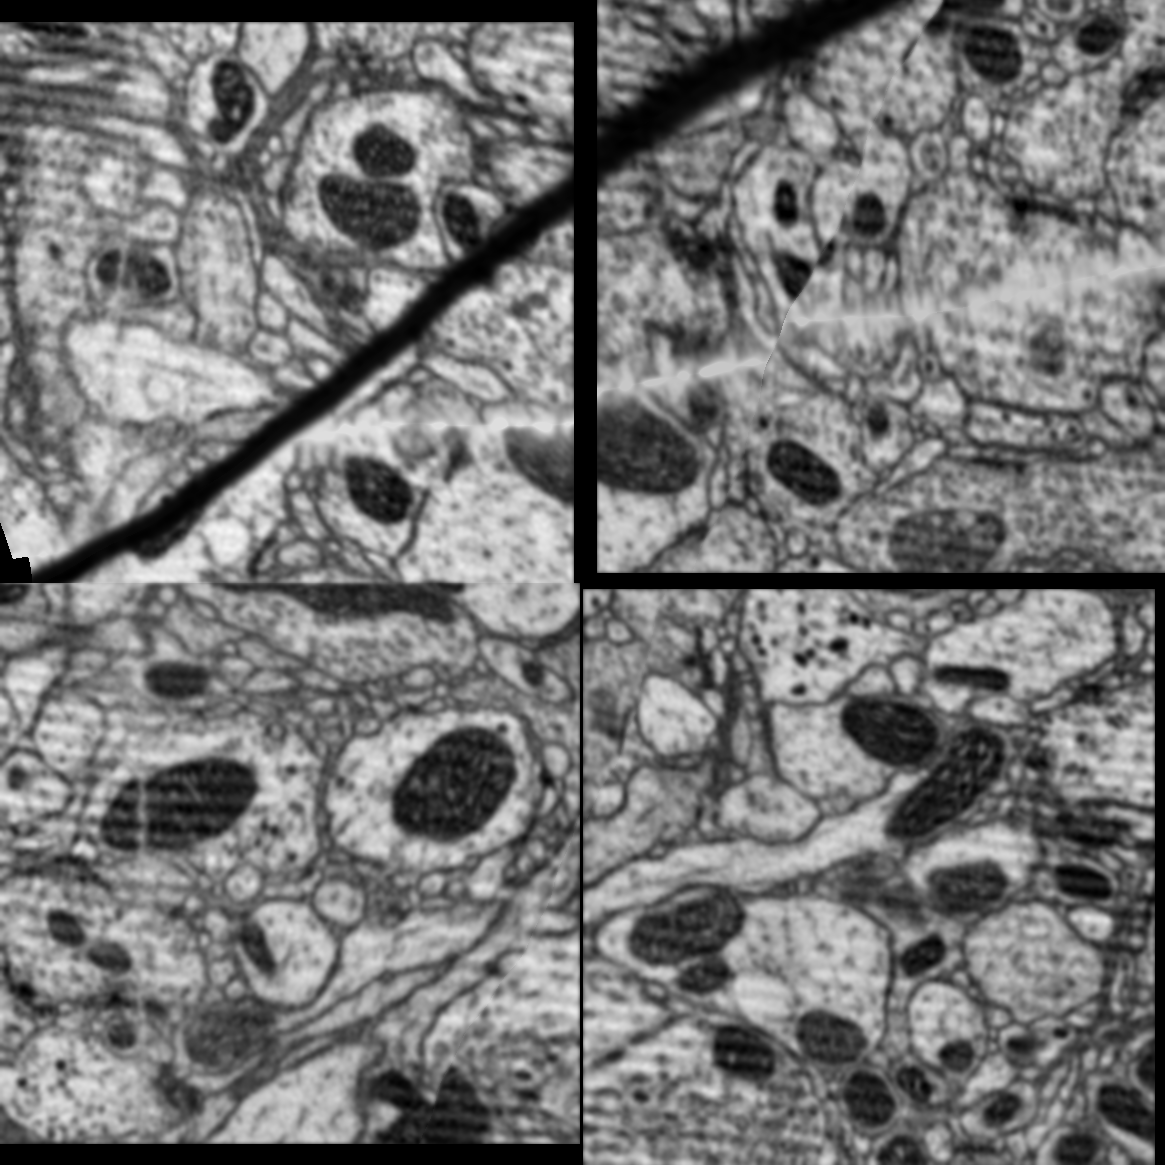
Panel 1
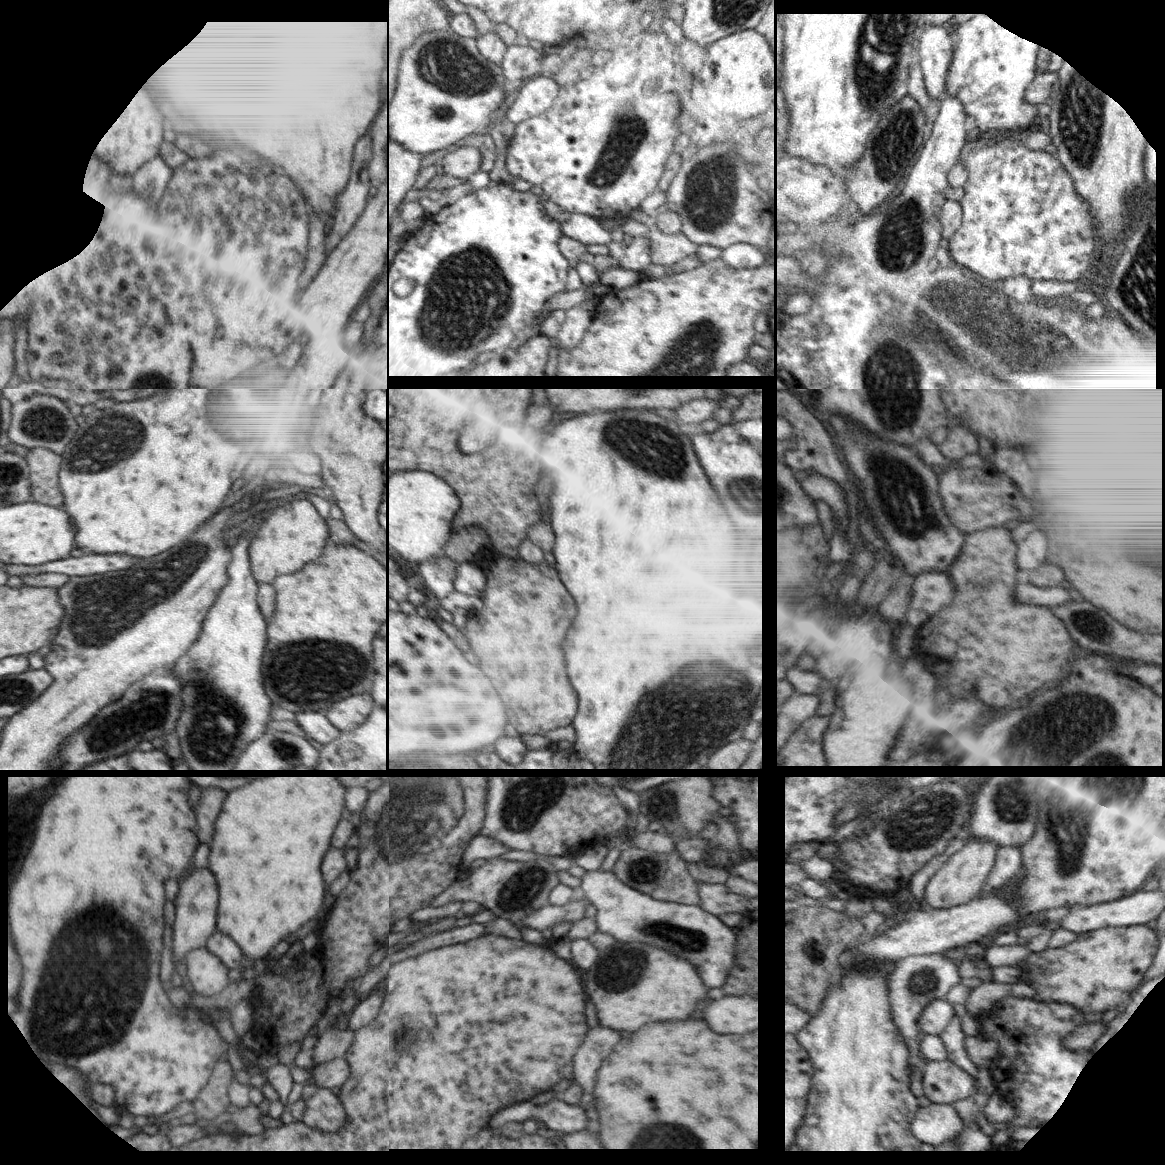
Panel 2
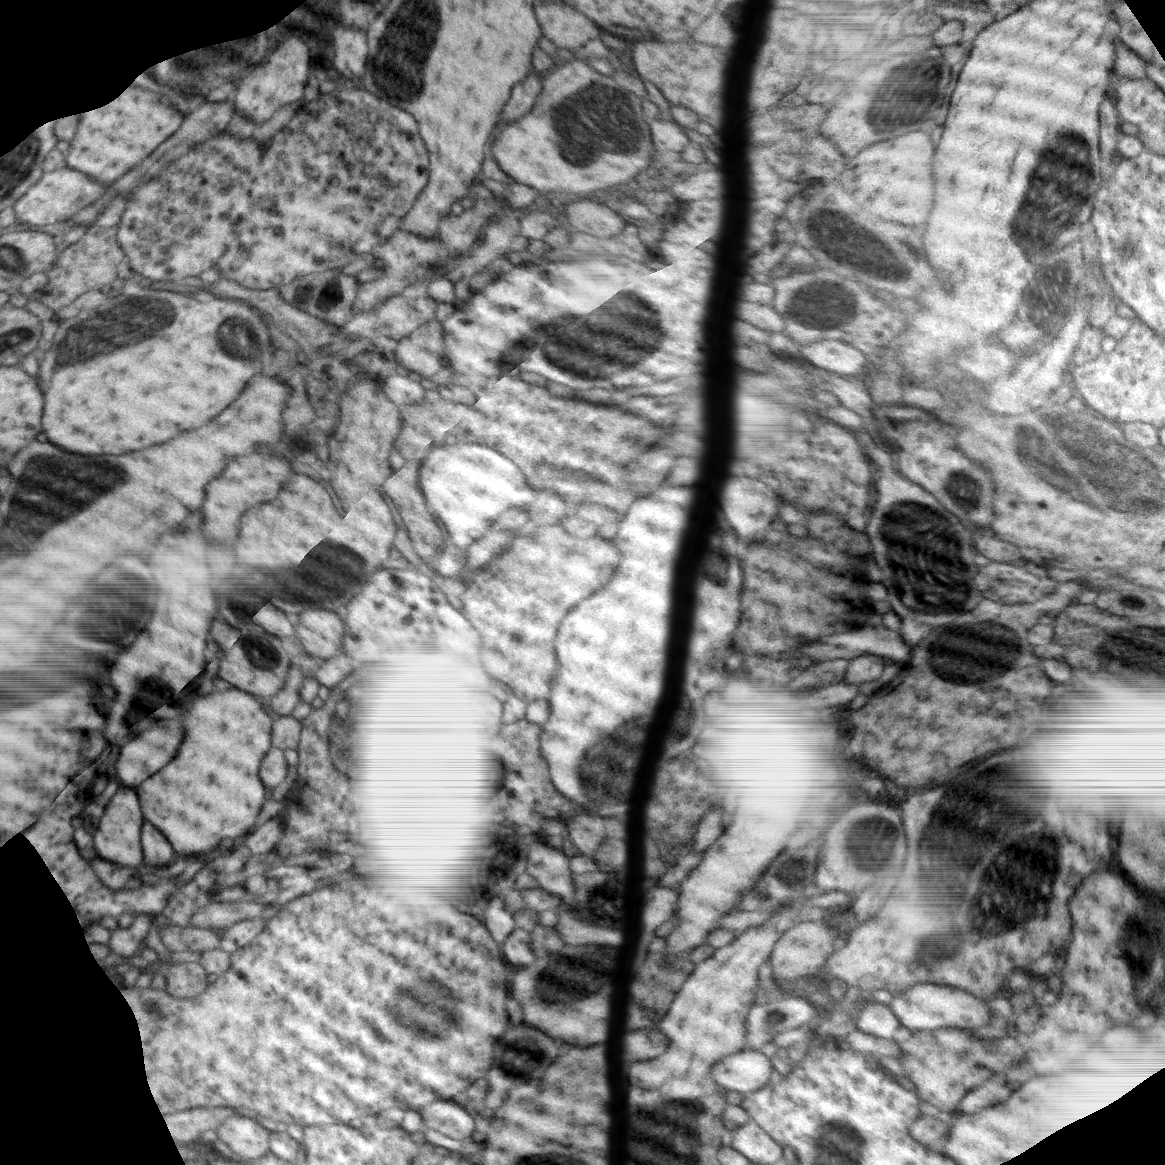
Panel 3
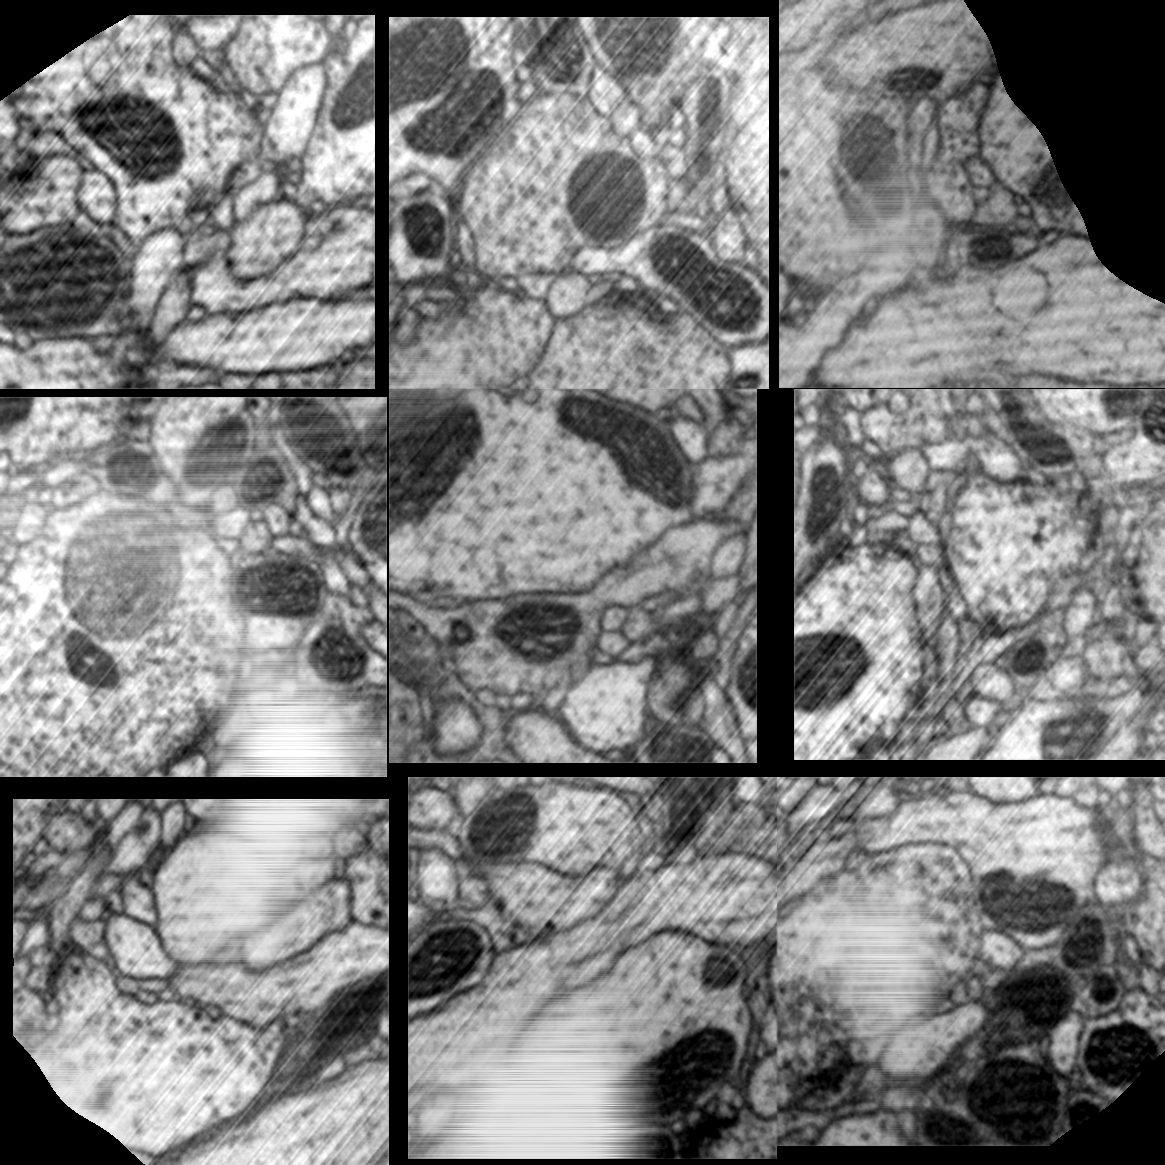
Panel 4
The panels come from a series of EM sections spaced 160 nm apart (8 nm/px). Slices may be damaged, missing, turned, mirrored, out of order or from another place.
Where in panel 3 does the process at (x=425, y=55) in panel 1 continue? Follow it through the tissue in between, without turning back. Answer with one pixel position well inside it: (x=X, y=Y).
(x=927, y=1007)

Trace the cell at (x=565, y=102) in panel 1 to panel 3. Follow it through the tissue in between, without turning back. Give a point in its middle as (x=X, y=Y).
(x=942, y=1066)

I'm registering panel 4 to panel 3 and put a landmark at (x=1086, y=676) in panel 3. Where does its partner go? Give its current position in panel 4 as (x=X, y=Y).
(x=601, y=88)

